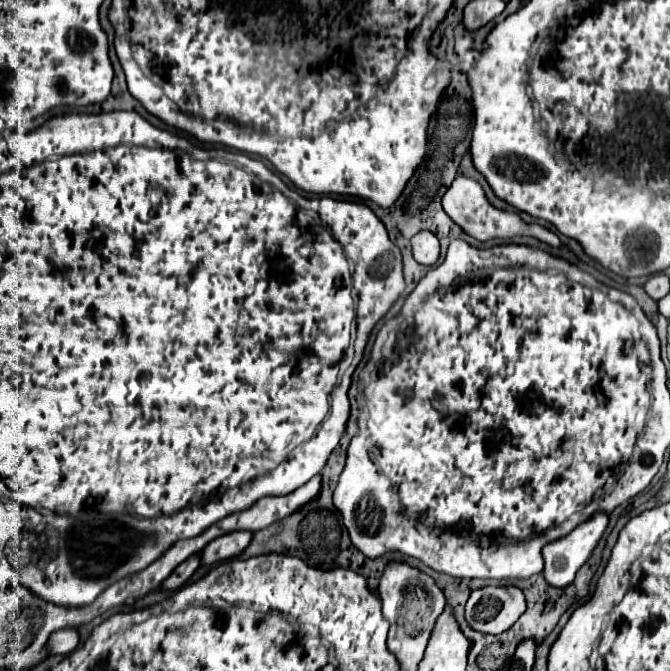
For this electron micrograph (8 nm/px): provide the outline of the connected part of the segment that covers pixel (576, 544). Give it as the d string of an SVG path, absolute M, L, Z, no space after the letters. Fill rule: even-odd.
M597 512L589 522L581 522L565 538L553 540L543 548L543 578L555 588L565 588L573 582L577 570L587 562L593 548L607 528L607 514Z

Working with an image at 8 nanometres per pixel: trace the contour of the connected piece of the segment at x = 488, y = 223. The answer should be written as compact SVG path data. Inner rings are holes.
M455 178L455 182L451 184L451 188L445 192L443 196L443 210L447 212L447 216L463 228L465 234L473 236L475 240L479 242L485 242L485 240L491 240L491 238L515 238L515 236L531 236L531 238L537 238L539 242L543 244L549 244L553 248L561 248L561 242L557 238L557 234L549 232L547 228L539 226L539 224L525 224L515 212L503 212L503 210L497 210L493 208L487 198L485 198L485 192L483 188L471 180L471 178Z

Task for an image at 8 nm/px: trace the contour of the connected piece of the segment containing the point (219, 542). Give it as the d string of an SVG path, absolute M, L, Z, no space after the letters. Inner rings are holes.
M235 530L233 534L225 534L221 538L215 538L205 546L201 552L201 564L213 564L217 560L227 560L239 556L251 542L253 534L245 534L245 530Z

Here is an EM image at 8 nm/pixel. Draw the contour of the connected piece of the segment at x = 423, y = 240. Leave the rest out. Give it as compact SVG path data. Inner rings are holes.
M423 230L411 238L413 244L413 256L423 266L433 266L439 260L439 240L435 234Z

